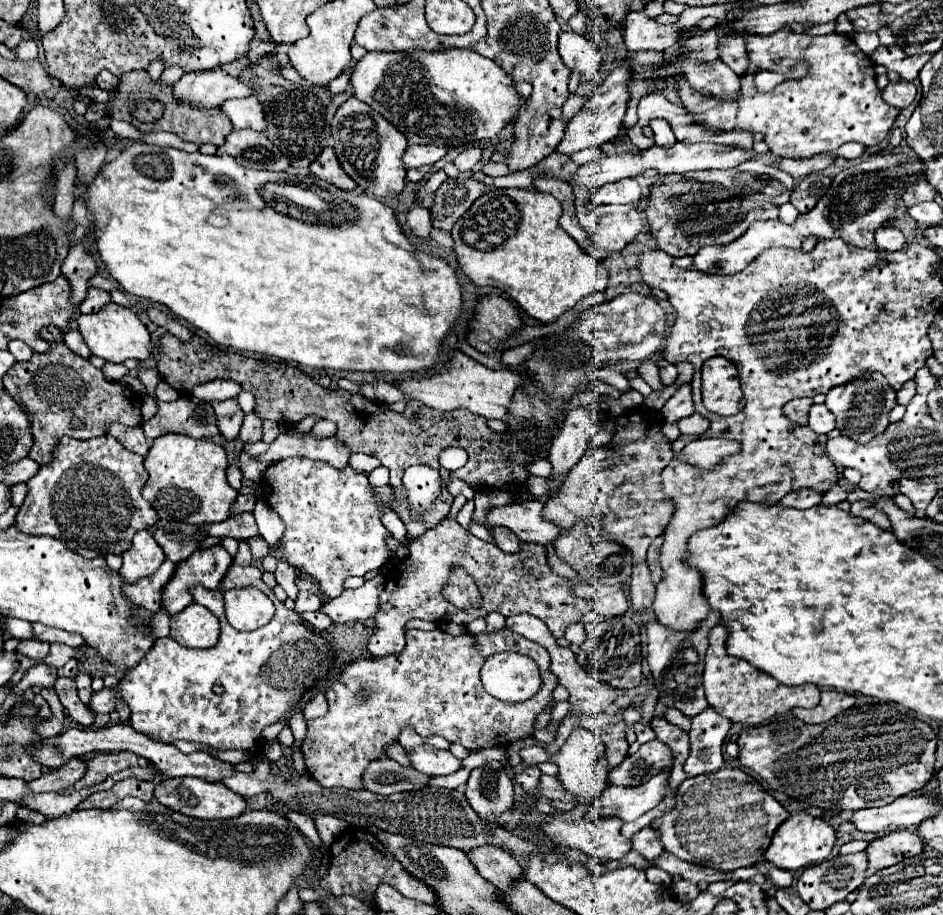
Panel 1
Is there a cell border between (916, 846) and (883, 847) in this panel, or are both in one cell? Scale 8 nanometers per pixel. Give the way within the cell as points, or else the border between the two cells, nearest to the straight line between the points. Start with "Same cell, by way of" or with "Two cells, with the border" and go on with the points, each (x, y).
Same cell, by way of (899, 847)

